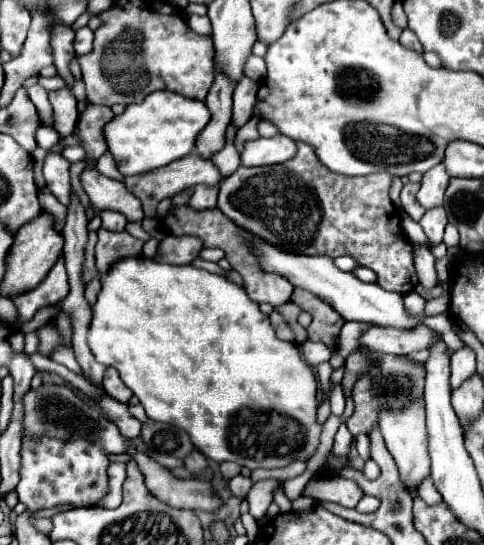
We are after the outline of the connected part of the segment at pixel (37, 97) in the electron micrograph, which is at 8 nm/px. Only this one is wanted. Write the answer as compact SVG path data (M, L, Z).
M36 83L36 85L28 87L28 97L30 97L32 103L36 105L42 123L44 123L44 125L50 125L50 123L52 123L52 105L50 105L50 101L48 101L46 89Z

